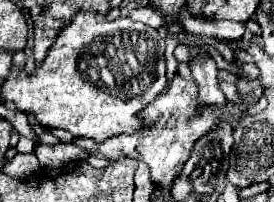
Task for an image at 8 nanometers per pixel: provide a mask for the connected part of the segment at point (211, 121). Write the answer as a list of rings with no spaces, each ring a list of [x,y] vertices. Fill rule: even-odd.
[[[174,76],[170,88],[164,90],[156,100],[150,102],[150,106],[146,106],[140,112],[140,118],[146,122],[144,128],[136,130],[134,134],[120,134],[116,138],[108,138],[102,144],[94,144],[92,140],[88,142],[84,138],[76,138],[76,140],[72,140],[72,144],[84,148],[90,156],[98,156],[98,158],[106,158],[106,160],[116,160],[120,154],[144,160],[150,168],[152,182],[156,182],[160,186],[170,186],[172,180],[176,178],[176,174],[180,174],[180,166],[184,164],[184,158],[188,158],[196,138],[200,138],[200,134],[206,134],[220,118],[228,120],[232,126],[236,126],[244,112],[242,106],[226,106],[224,110],[214,110],[210,114],[202,114],[202,118],[194,118],[196,108],[198,108],[196,92],[198,92],[196,82],[188,82],[180,76]]]

